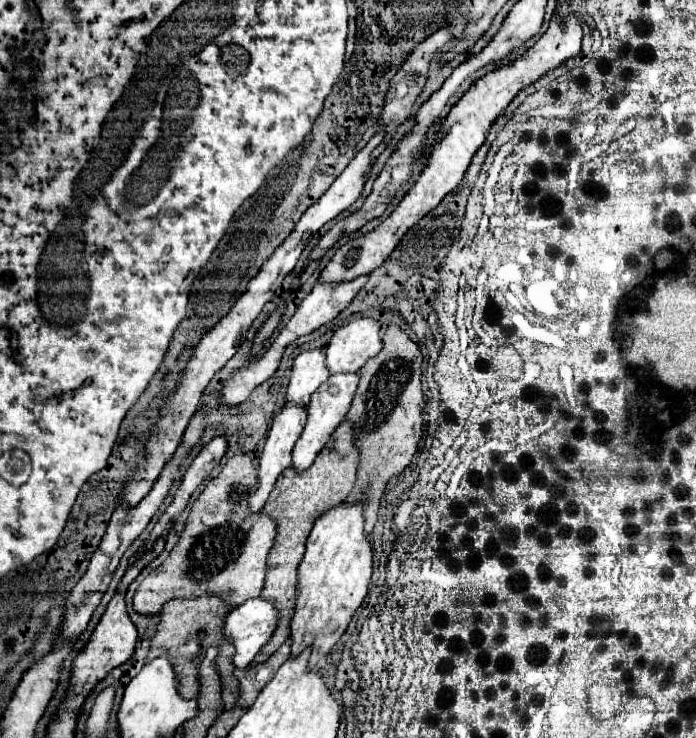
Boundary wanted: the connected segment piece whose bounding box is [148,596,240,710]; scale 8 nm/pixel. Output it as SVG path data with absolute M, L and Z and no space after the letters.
M200 596L194 600L170 600L170 602L166 602L166 606L162 606L158 630L150 642L148 660L150 658L154 660L160 654L168 656L170 664L174 666L176 680L178 680L178 692L184 700L196 698L196 694L198 694L196 666L198 666L198 662L202 662L206 648L216 646L218 656L214 662L216 662L216 668L218 668L218 674L222 680L222 704L224 704L224 710L230 710L234 706L238 688L240 688L238 680L234 678L234 664L232 664L234 646L222 634L222 622L228 616L228 612L230 612L230 606L226 606L218 596Z

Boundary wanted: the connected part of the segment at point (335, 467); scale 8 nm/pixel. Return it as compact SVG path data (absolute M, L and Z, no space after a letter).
M344 420L334 434L330 436L328 444L324 450L318 454L314 464L304 470L296 472L294 468L286 468L282 476L278 478L274 490L270 492L270 498L266 506L262 508L262 514L268 514L276 522L276 542L268 554L268 570L266 570L266 582L262 590L262 600L268 600L274 604L278 610L278 626L272 634L272 638L266 642L266 646L260 650L260 654L254 658L252 666L268 660L290 636L290 618L294 612L294 602L296 602L296 572L298 564L304 556L304 544L306 538L314 526L314 522L328 510L336 508L346 500L350 494L354 480L356 480L356 468L358 468L358 450L354 446L354 436L350 430L350 424Z

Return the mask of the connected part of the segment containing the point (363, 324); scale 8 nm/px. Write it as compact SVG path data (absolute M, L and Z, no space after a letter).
M356 318L338 328L326 346L326 366L330 374L360 372L360 368L380 352L382 326L372 318Z

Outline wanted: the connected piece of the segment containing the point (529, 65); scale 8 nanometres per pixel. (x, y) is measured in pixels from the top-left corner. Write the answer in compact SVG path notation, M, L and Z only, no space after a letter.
M556 10L548 30L542 34L542 38L532 48L528 48L524 52L524 56L520 56L512 64L496 68L496 70L488 72L486 76L482 76L480 80L476 80L476 84L470 86L470 90L452 106L452 110L444 118L436 138L434 138L432 154L430 154L424 170L420 172L416 184L408 190L408 194L400 200L400 204L394 208L394 212L380 226L376 226L372 232L368 232L364 236L358 236L356 240L348 240L334 252L334 256L330 258L330 262L326 264L326 268L320 274L320 282L350 282L362 274L374 272L388 258L388 254L394 250L394 246L402 240L406 230L410 226L414 226L422 216L426 216L432 208L436 208L442 202L442 198L458 186L458 182L464 178L470 158L484 144L488 128L494 124L496 116L506 110L506 106L512 102L512 98L524 86L536 82L548 70L552 70L552 68L560 66L564 60L576 56L580 52L580 44L582 44L582 28L580 28L580 22L576 20L576 16L570 14L570 18L566 18L566 28L562 30L558 10Z

